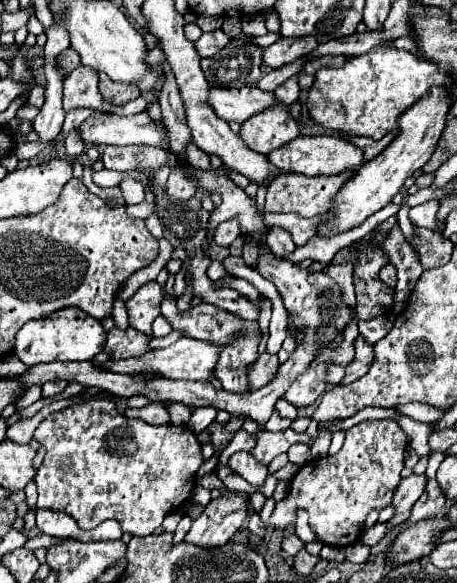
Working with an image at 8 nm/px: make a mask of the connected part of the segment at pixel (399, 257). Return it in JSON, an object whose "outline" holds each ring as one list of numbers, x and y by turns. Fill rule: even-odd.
{"outline":[[398,223,392,227,392,231,386,235,386,239,380,243,380,249,390,259,390,263,398,269,398,281,394,287,394,311,400,313,402,307,406,307,408,295,412,293,414,283,422,275,424,269,422,269,418,257,414,255,414,249,410,247,410,243,404,239]]}

